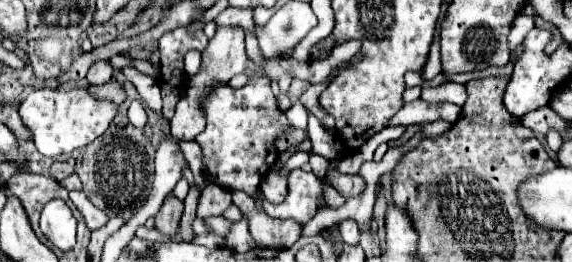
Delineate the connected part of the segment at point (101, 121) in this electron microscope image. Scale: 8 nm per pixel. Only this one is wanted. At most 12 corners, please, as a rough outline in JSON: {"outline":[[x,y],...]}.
{"outline":[[41,88],[19,114],[47,158],[99,138],[117,104]]}

